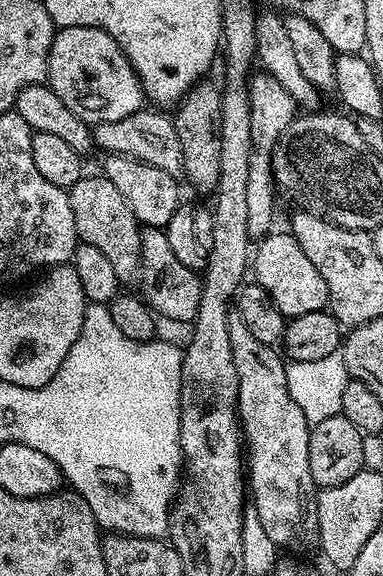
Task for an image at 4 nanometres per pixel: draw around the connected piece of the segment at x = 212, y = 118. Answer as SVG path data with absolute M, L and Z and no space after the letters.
M208 80L192 85L189 93L178 105L179 115L174 115L175 127L183 145L183 174L199 190L214 191L221 172L221 90Z

